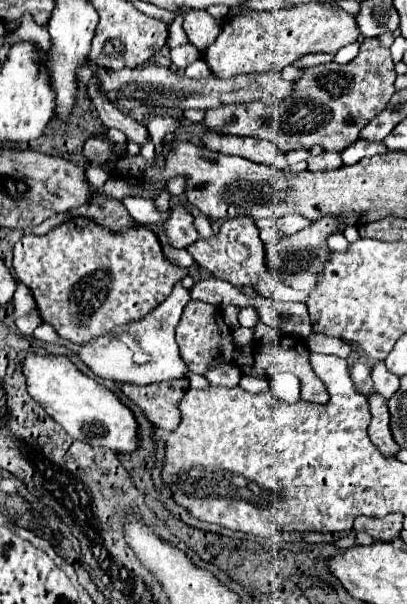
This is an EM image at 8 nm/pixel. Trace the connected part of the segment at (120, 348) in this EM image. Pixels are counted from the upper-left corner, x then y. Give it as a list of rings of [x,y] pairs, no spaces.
[[[177,282],[177,286],[173,288],[173,294],[161,304],[161,308],[157,308],[153,314],[149,314],[149,318],[129,324],[129,326],[121,326],[115,328],[111,334],[105,334],[85,346],[73,346],[71,342],[61,342],[61,338],[57,338],[57,332],[41,322],[33,336],[37,340],[45,340],[45,342],[59,342],[67,348],[73,348],[81,360],[101,378],[107,380],[115,380],[115,382],[131,382],[137,386],[145,386],[145,384],[153,384],[153,382],[161,382],[161,380],[173,380],[173,378],[189,378],[191,388],[199,388],[205,390],[209,388],[209,380],[205,376],[197,376],[197,374],[189,374],[181,356],[179,356],[179,348],[175,342],[175,326],[181,318],[181,312],[185,308],[185,304],[189,302],[189,290],[185,290],[181,286],[181,282]]]

